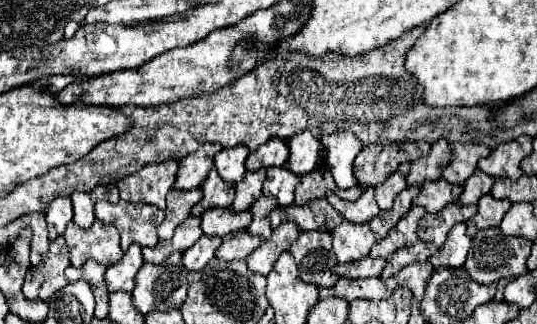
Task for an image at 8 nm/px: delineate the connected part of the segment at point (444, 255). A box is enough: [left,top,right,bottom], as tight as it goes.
[430,223,472,267]

